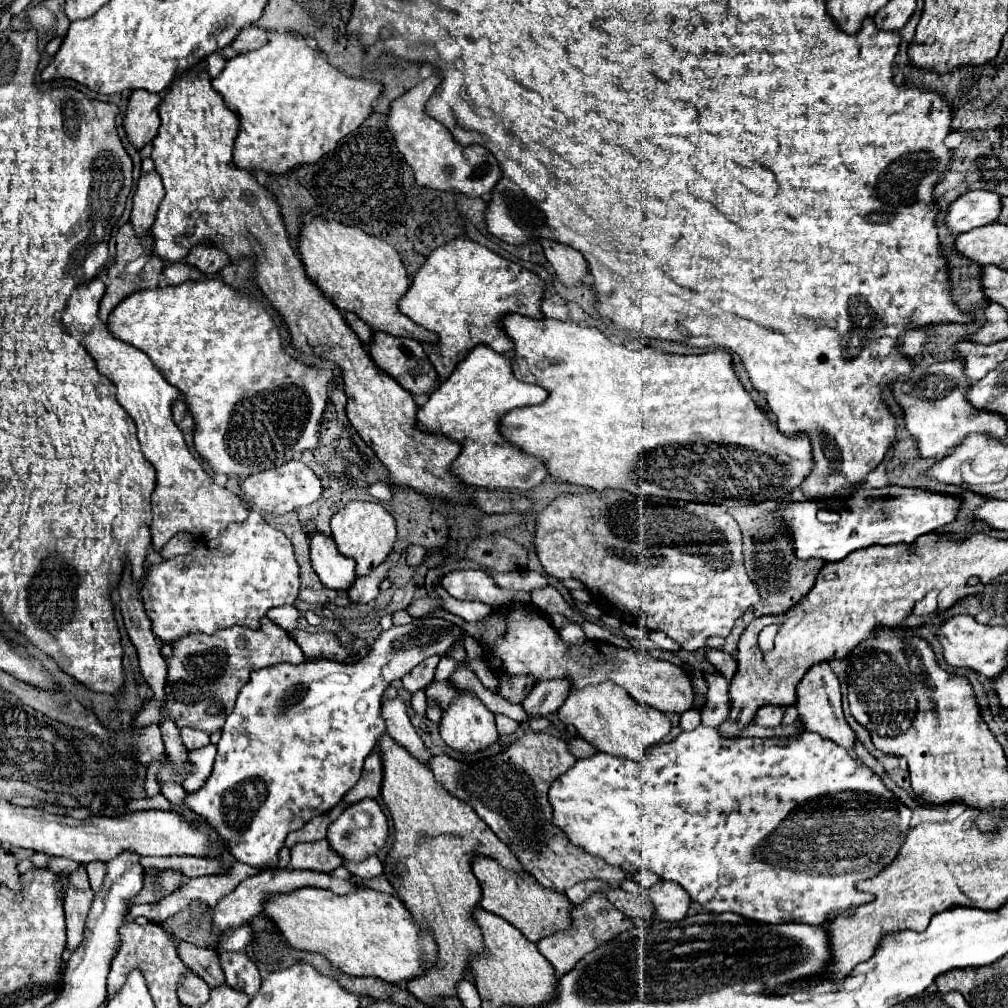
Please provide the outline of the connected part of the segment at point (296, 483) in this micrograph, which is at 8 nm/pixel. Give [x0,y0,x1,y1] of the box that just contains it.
[241,459,321,513]

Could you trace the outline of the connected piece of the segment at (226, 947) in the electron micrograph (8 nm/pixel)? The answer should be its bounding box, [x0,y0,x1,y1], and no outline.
[219,925,251,951]

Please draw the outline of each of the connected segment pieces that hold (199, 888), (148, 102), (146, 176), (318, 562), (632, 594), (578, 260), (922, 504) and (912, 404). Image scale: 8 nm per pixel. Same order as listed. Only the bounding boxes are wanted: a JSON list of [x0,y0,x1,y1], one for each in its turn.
[[127,863,259,921],[123,91,161,149],[131,169,165,235],[311,533,355,593],[535,489,759,651],[541,239,587,285],[773,485,963,561],[895,359,1007,457]]

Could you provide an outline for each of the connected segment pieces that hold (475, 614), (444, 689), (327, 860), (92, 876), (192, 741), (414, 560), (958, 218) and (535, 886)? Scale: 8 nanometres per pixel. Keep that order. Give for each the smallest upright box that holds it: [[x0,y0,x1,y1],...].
[[441,595,491,622],[425,681,457,709],[291,839,343,873],[85,861,105,891],[181,727,209,749],[407,545,425,565],[947,191,1001,233],[471,855,571,943]]

